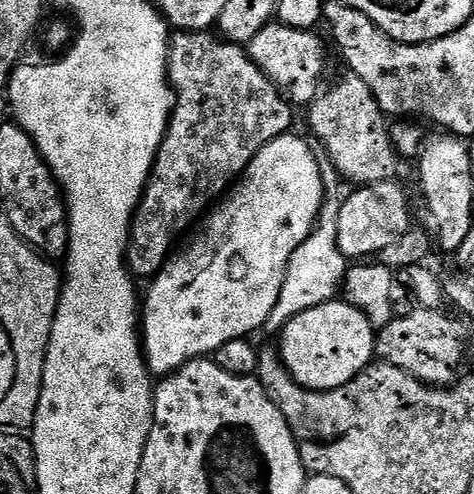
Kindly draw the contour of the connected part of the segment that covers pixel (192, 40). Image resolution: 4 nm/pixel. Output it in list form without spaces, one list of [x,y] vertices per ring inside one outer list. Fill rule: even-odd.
[[[176,31],[174,35],[170,37],[169,47],[167,49],[167,79],[171,81],[171,87],[175,89],[175,109],[171,111],[171,120],[167,124],[167,133],[161,142],[159,152],[155,156],[155,165],[151,171],[147,189],[143,191],[143,197],[139,203],[139,208],[135,212],[135,217],[131,220],[131,241],[127,244],[127,269],[131,272],[132,277],[135,278],[140,278],[139,276],[147,276],[146,278],[158,276],[159,271],[163,269],[164,264],[167,263],[169,257],[172,255],[173,249],[180,243],[179,235],[181,235],[187,227],[190,229],[192,225],[194,225],[196,221],[198,221],[200,217],[202,217],[204,213],[206,213],[208,209],[238,181],[243,171],[251,167],[253,158],[264,146],[276,140],[277,137],[288,135],[288,133],[292,131],[291,111],[293,111],[293,108],[287,97],[279,91],[278,86],[255,65],[246,47],[224,42],[218,35],[212,34],[210,31]]]

